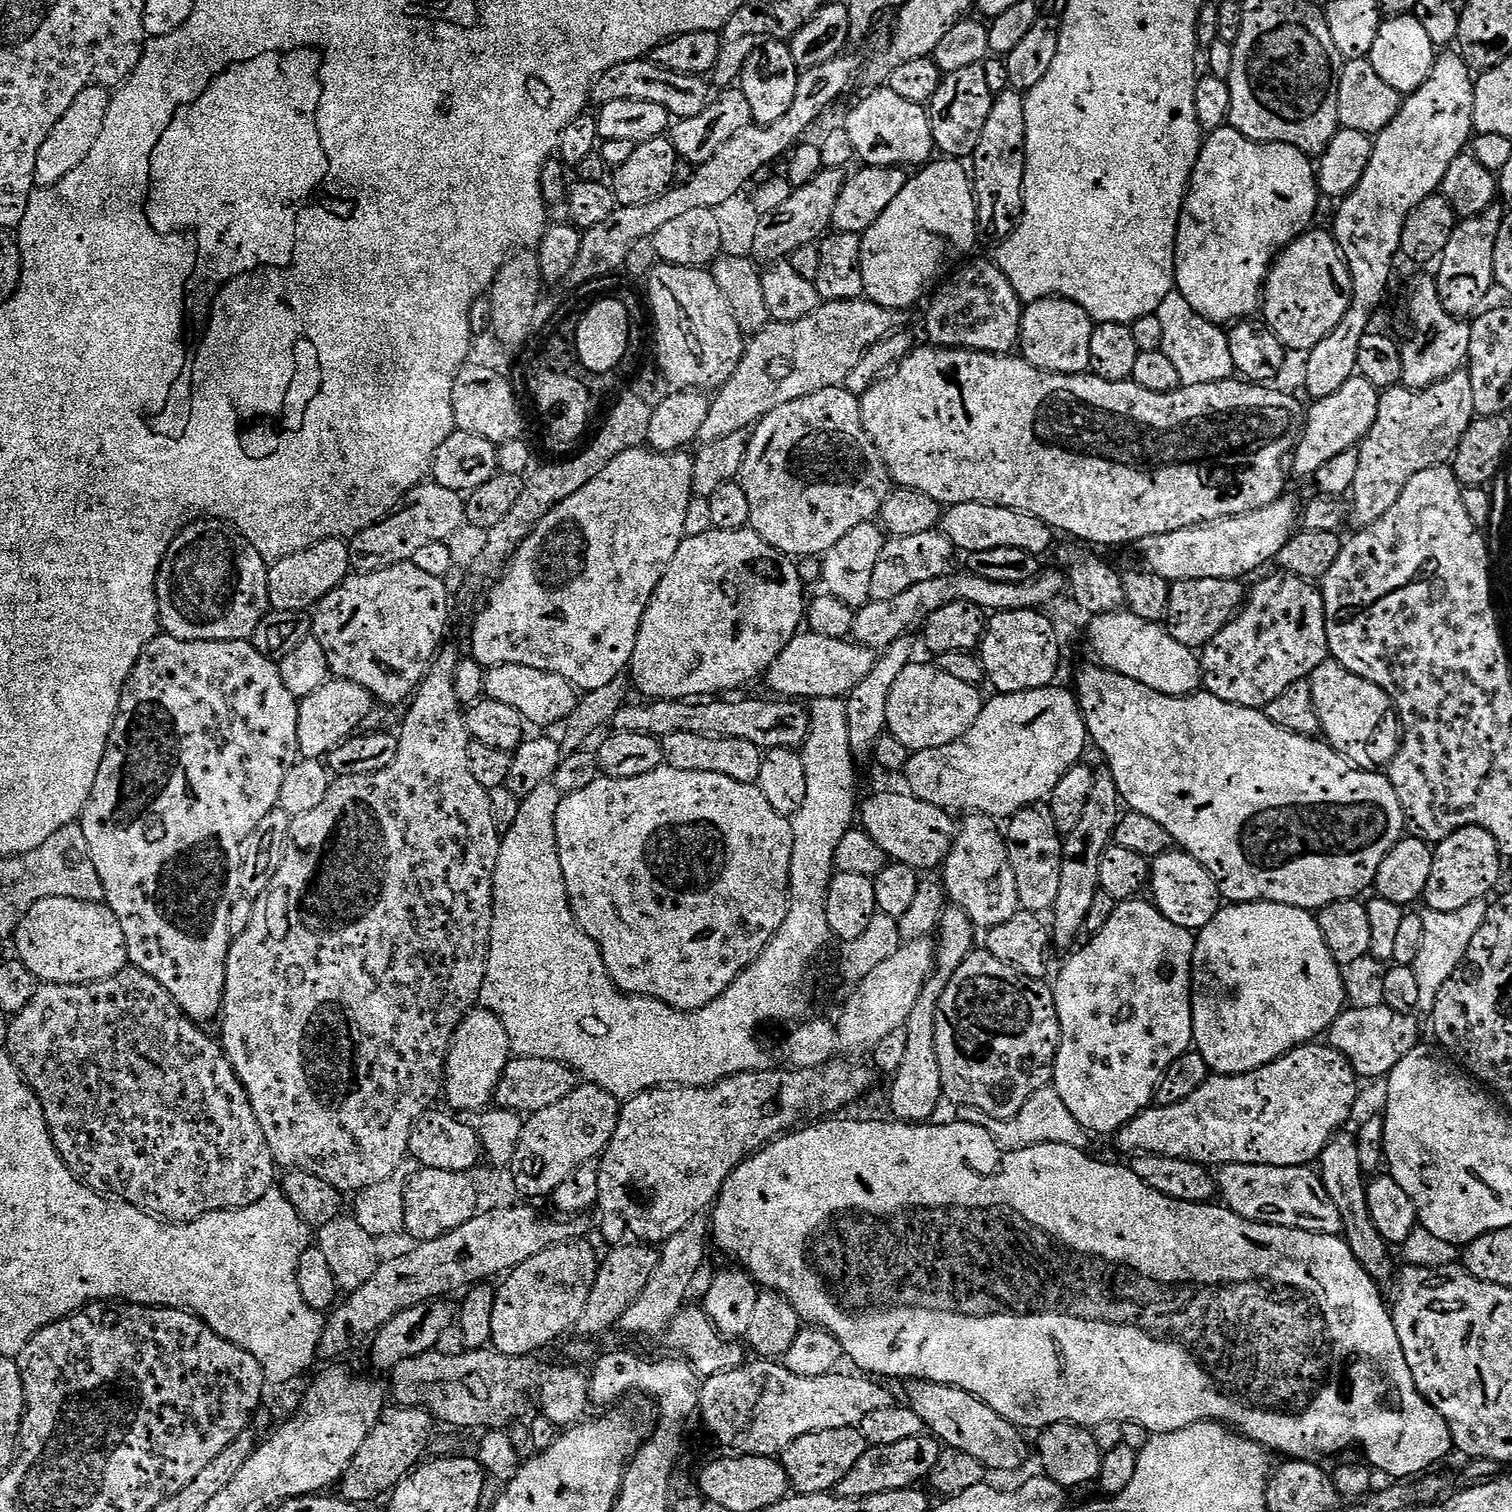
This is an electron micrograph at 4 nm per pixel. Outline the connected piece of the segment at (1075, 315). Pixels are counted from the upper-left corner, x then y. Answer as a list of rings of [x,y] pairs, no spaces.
[[[1053,298],[1027,305],[1020,318],[1019,351],[1030,366],[1055,376],[1079,376],[1092,368],[1091,336],[1094,322],[1080,306]]]

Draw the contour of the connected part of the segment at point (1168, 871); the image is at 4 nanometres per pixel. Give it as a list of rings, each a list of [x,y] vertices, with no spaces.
[[[1183,850],[1164,852],[1151,861],[1150,893],[1156,909],[1174,926],[1185,928],[1187,932],[1199,933],[1216,920],[1222,909],[1220,885],[1195,858]]]

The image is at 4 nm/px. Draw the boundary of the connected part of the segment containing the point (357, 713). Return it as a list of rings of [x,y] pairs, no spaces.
[[[332,678],[325,682],[316,692],[304,697],[308,704],[301,699],[298,740],[300,751],[305,757],[320,758],[331,753],[334,748],[344,743],[353,735],[360,724],[369,720],[374,712],[376,702],[373,696],[361,684],[353,680]]]

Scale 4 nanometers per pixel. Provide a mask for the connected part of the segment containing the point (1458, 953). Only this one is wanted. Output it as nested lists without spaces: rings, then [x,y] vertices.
[[[1485,899],[1471,903],[1464,913],[1451,914],[1447,912],[1425,913],[1422,918],[1422,939],[1420,951],[1416,953],[1414,969],[1418,978],[1418,986],[1421,990],[1420,1008],[1430,1010],[1436,1004],[1444,985],[1456,975],[1458,969],[1463,965],[1468,948],[1472,945],[1476,931],[1484,925],[1488,916]]]

